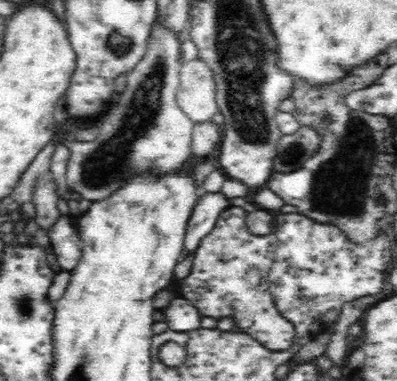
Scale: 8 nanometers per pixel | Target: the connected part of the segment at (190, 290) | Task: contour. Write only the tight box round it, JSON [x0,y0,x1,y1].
[181,208,297,352]

